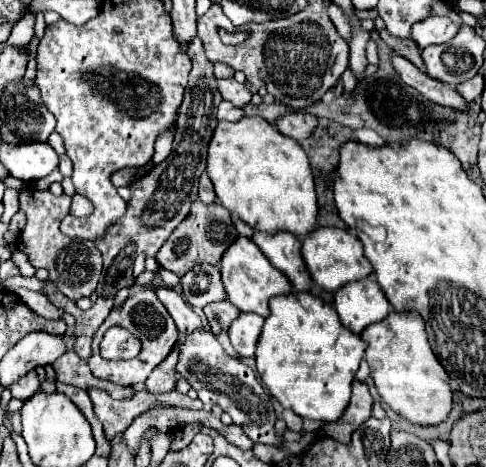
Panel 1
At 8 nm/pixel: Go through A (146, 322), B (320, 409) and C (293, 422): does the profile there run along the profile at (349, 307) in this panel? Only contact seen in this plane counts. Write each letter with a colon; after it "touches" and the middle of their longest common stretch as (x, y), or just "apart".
A: apart
B: touches (341, 322)
C: apart

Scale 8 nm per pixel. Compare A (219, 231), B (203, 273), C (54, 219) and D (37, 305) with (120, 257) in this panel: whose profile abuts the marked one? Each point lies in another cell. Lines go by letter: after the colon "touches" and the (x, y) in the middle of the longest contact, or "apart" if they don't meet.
A: touches (176, 227)
B: apart
C: touches (102, 263)
D: touches (52, 303)

